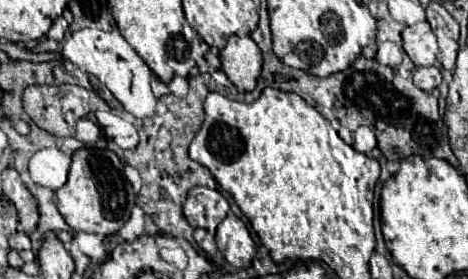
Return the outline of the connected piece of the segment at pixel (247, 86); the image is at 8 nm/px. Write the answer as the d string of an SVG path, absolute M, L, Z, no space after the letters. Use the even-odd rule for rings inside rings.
M229 36L219 54L221 70L239 92L251 92L263 66L261 50L249 36Z

